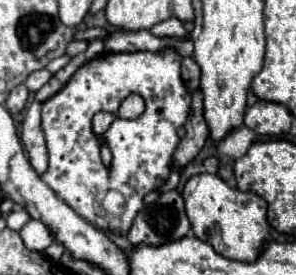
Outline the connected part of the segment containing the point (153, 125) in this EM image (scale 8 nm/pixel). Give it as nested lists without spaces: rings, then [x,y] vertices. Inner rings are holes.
[[[137,51],[137,53],[103,53],[95,59],[91,59],[89,63],[85,63],[83,67],[79,67],[71,79],[63,85],[61,91],[57,91],[53,97],[49,97],[43,103],[43,131],[45,131],[45,141],[47,141],[47,151],[49,151],[49,169],[45,175],[41,175],[41,179],[65,201],[69,203],[79,215],[83,215],[87,221],[91,221],[93,225],[97,225],[99,229],[105,231],[113,231],[113,233],[121,233],[127,235],[129,227],[135,219],[135,215],[143,209],[143,197],[147,193],[151,193],[153,189],[159,189],[169,173],[173,171],[173,153],[179,145],[179,137],[177,137],[177,129],[187,121],[189,117],[189,105],[191,105],[191,93],[187,91],[187,87],[181,81],[181,59],[179,55],[175,55],[175,51],[161,51],[159,53],[149,53],[149,51]],[[129,95],[141,95],[145,101],[145,111],[137,117],[137,119],[115,119],[109,127],[109,131],[105,133],[105,141],[111,149],[111,165],[107,167],[101,161],[99,155],[99,137],[91,131],[91,119],[95,113],[99,111],[109,111],[115,113],[121,105],[121,101]],[[115,189],[121,191],[127,205],[123,215],[115,217],[115,227],[111,227],[109,219],[103,219],[95,213],[93,201],[97,199],[97,195]]]

